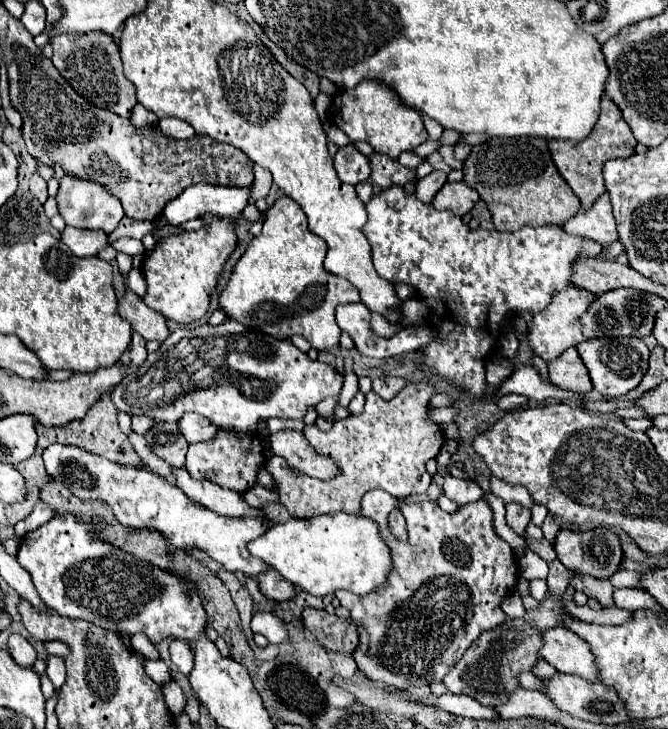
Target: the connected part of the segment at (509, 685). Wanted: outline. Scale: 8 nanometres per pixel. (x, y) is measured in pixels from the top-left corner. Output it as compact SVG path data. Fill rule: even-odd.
M507 619L503 625L483 631L475 643L463 653L461 661L443 679L445 687L455 695L471 695L481 705L497 707L509 701L509 697L519 687L519 673L531 671L541 659L539 651L543 647L543 629L529 625L525 619Z

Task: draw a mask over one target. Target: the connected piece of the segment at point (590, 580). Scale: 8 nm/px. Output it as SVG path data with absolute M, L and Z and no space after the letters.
M575 575L571 579L571 587L575 587L577 591L583 591L591 599L597 599L603 607L615 607L615 601L613 601L615 587L609 581L595 581L595 577Z

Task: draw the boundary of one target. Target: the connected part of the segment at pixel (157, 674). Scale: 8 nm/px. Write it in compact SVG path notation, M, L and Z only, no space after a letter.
M145 659L143 661L143 667L145 667L145 673L155 681L155 683L159 683L159 685L163 685L163 683L167 683L169 681L169 669L167 669L167 665L159 659L159 661L149 661L149 659Z

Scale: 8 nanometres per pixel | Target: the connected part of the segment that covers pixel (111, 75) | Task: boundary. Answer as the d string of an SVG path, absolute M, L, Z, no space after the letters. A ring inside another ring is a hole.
M91 31L91 33L65 33L51 39L53 45L53 65L67 79L67 83L95 107L113 111L121 117L131 117L131 111L137 103L135 85L123 75L123 65L119 57L119 45L109 33Z

